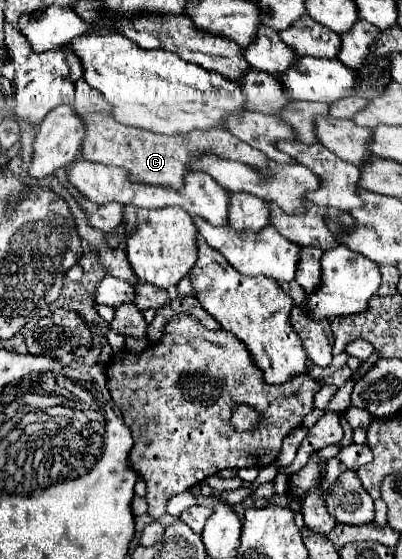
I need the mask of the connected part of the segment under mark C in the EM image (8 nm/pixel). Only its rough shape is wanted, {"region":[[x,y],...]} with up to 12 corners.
{"region":[[75,83],[83,159],[179,189],[209,151],[263,167],[225,129],[159,135],[115,123],[99,91]]}

